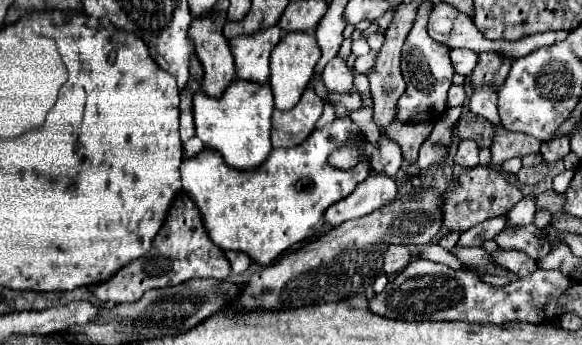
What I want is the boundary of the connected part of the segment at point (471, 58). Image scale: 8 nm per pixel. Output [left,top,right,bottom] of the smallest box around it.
[451,50,479,76]

